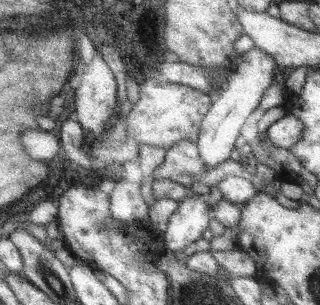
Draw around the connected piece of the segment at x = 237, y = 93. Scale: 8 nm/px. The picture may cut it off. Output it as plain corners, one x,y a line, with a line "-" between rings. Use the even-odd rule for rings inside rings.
253,47
251,51
239,54
237,69
229,77
227,86
220,89
218,93
210,95
212,106
205,114
204,121
201,122
201,131
196,137
199,157
202,160
200,167
211,170
213,167
217,167
221,161
230,159
237,136
240,135
247,117
260,105
261,98
274,81
274,73
278,71
278,68
281,69
281,66
275,63
275,59
271,59
259,47

